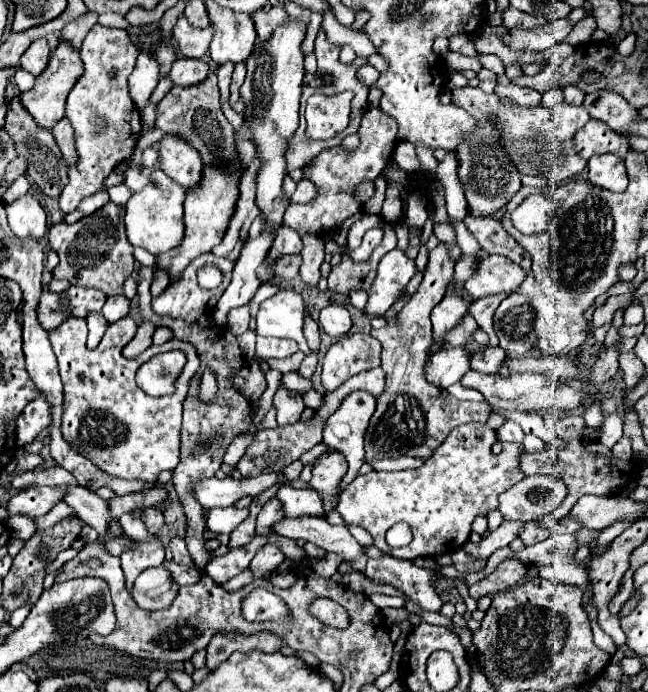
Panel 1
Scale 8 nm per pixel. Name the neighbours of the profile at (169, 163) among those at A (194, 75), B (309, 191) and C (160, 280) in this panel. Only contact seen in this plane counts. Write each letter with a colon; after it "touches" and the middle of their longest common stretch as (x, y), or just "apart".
A: apart
B: apart
C: apart

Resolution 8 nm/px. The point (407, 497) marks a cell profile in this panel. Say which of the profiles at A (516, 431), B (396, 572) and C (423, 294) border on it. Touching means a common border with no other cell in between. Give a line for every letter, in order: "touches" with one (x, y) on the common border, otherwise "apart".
A: touches (509, 441)
B: touches (397, 557)
C: touches (451, 431)

